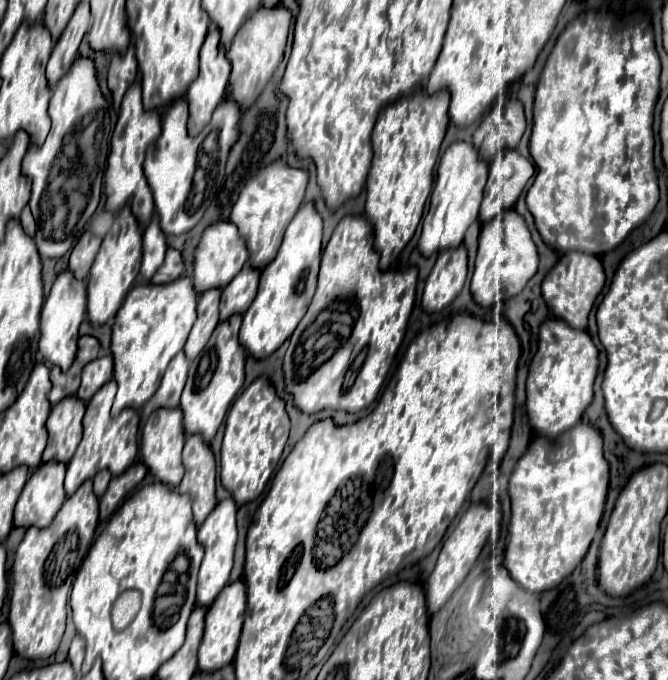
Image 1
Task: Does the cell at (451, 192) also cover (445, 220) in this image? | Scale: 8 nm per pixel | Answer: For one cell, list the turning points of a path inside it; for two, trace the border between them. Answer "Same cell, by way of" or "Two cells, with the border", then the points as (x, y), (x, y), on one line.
Same cell, by way of (454, 205)

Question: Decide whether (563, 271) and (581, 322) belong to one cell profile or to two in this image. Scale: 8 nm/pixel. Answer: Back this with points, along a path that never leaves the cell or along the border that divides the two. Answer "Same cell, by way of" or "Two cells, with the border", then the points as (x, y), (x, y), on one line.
Same cell, by way of (565, 283), (579, 300)

